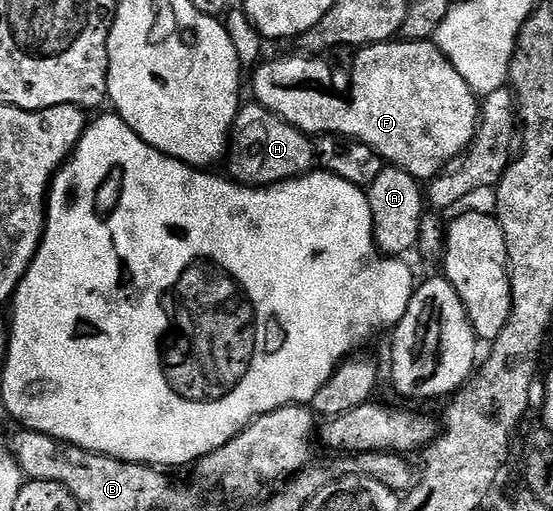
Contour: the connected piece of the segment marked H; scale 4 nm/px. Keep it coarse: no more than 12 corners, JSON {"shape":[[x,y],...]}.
{"shape":[[258,102],[230,131],[233,181],[271,186],[315,169],[311,135]]}

